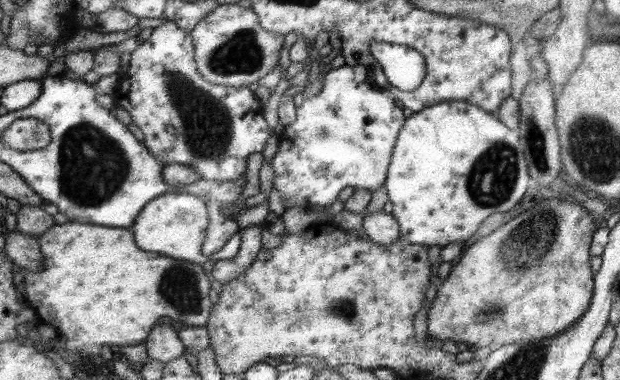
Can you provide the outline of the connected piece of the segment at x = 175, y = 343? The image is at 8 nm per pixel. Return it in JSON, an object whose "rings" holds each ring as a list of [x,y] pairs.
{"rings":[[[158,325],[154,332],[150,332],[150,338],[146,340],[147,356],[162,364],[180,358],[185,353],[178,332],[174,331],[172,325]]]}

